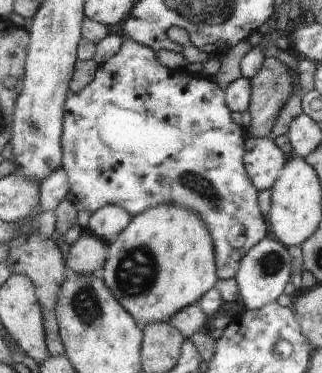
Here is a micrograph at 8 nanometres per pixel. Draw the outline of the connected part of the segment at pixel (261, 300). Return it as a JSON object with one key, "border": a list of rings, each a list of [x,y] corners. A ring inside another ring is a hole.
{"border":[[[265,238],[246,253],[241,260],[241,269],[237,277],[240,289],[240,300],[246,309],[261,309],[268,303],[278,300],[286,292],[288,277],[292,278],[292,257],[289,247],[282,244],[278,239]]]}

